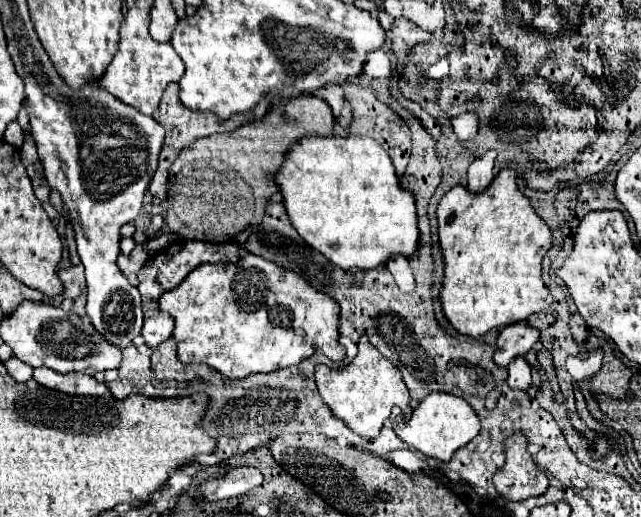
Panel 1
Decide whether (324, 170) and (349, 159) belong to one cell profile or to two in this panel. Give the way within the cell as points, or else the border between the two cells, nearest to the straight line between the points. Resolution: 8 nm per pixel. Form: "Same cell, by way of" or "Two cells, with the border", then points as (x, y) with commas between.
Same cell, by way of (336, 165)

